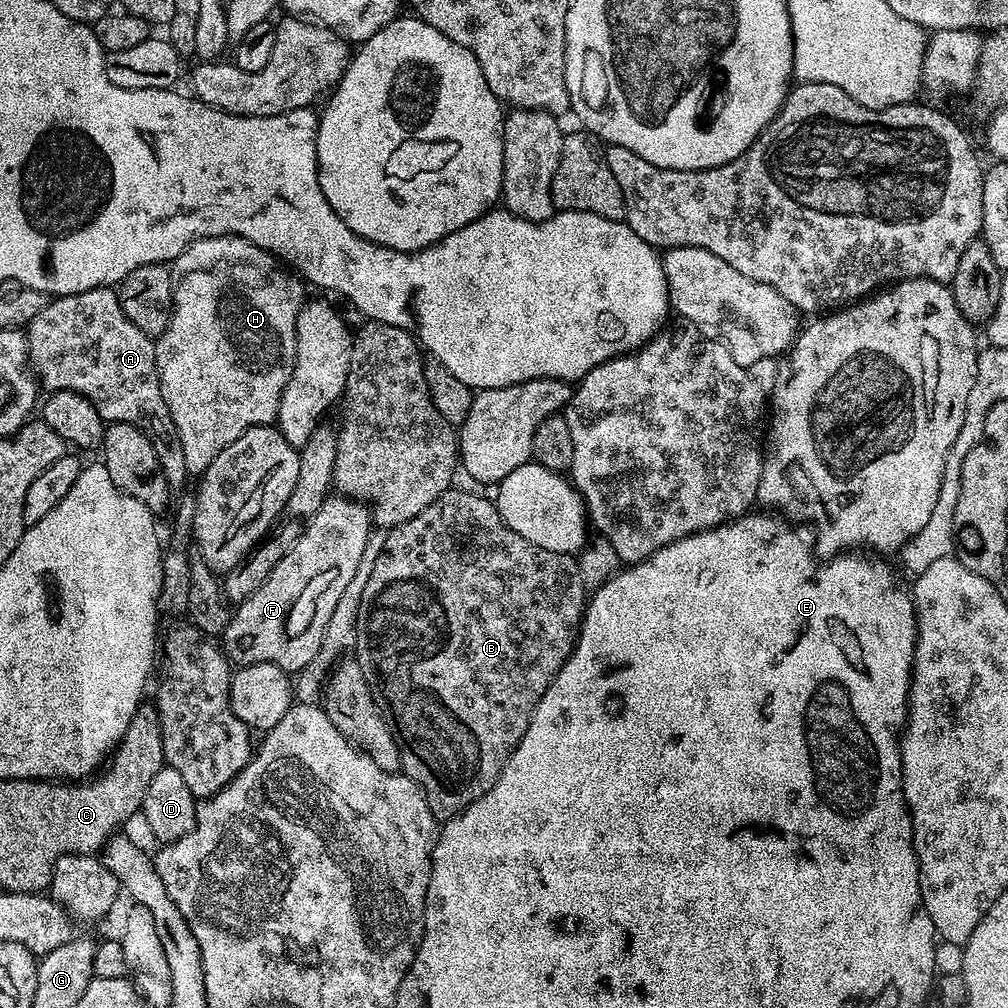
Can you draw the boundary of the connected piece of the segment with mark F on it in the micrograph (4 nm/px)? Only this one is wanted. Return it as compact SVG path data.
M329 495L266 582L235 605L222 633L222 651L229 661L236 666L270 662L286 673L299 674L318 654L330 614L354 578L371 532L374 525L367 504Z

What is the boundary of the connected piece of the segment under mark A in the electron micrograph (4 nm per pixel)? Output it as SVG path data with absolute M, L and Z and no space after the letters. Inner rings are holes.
M111 287L86 290L82 294L70 294L49 299L44 310L29 322L28 363L39 383L48 392L74 390L82 394L98 410L106 422L129 424L146 434L158 454L162 474L169 486L176 486L189 479L186 458L182 458L180 443L176 440L176 428L170 418L170 410L162 398L158 366L156 365L156 340L146 335L126 314L120 305L120 297Z

